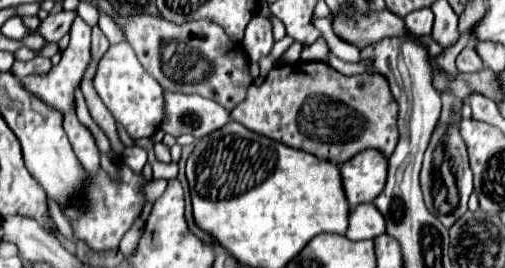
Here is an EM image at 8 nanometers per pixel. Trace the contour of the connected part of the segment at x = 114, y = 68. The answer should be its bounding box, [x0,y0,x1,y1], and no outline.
[93,41,165,137]

